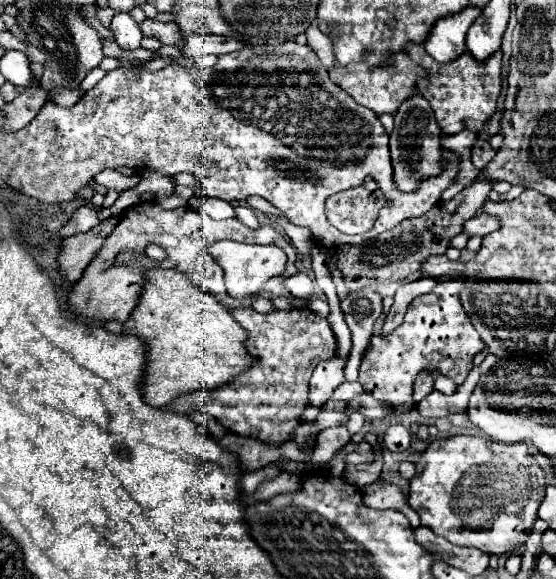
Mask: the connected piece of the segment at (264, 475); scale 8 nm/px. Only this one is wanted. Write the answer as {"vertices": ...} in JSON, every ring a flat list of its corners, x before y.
{"vertices":[[266,468,266,470,252,470,252,472,244,472,242,474,242,480,240,480,240,488,244,494,254,494,254,490,268,482,268,480,274,480,276,476,280,474,278,468]]}

